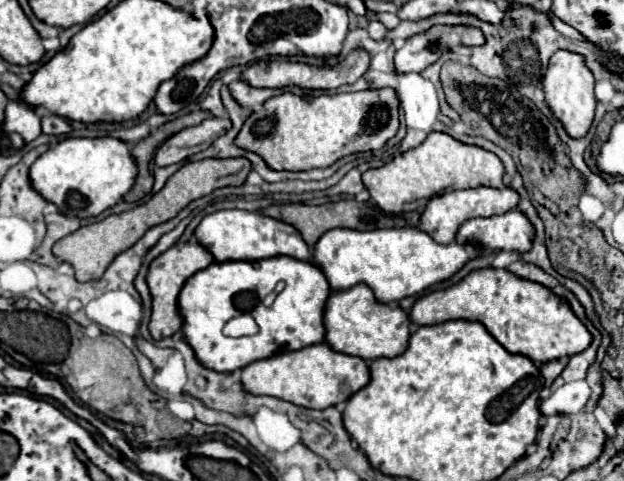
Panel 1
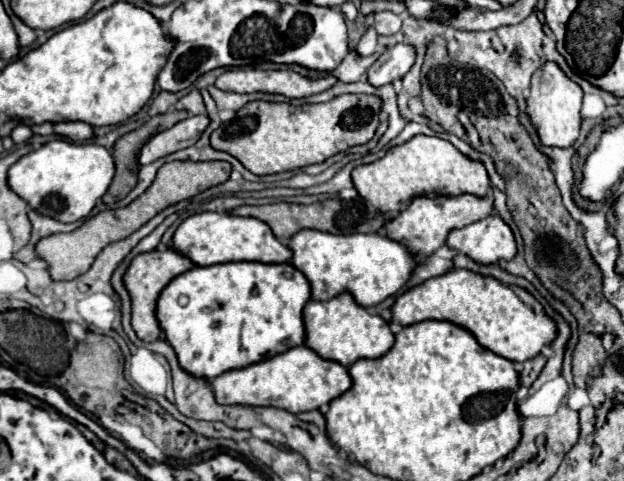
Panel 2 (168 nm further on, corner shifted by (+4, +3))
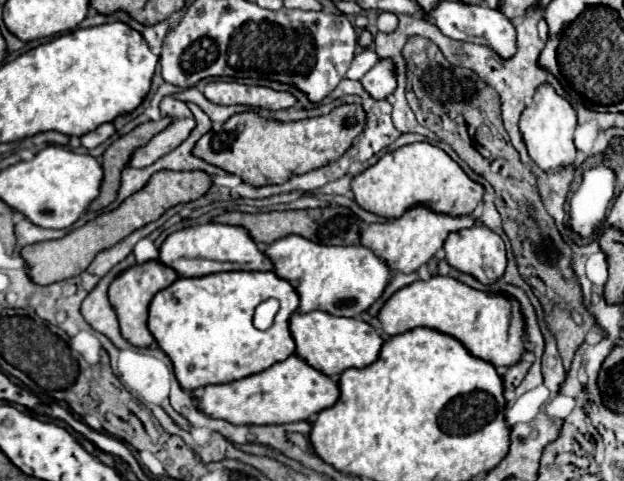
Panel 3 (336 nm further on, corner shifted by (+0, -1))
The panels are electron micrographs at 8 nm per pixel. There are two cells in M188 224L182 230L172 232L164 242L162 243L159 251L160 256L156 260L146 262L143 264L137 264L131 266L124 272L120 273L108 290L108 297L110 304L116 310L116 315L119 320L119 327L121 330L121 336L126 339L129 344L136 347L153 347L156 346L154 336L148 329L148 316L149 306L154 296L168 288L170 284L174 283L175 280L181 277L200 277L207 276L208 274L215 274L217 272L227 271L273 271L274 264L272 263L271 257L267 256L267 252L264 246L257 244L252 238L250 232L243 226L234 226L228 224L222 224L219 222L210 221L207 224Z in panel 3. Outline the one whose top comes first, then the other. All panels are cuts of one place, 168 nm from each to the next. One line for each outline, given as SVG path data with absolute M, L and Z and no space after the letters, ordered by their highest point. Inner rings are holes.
M210 221L207 224L188 224L182 230L172 232L162 243L158 256L159 262L165 266L174 268L178 275L181 277L200 277L207 276L208 274L215 274L217 272L227 271L273 271L274 264L271 257L267 256L264 246L257 244L252 238L250 232L243 226L234 226L222 224L219 222Z
M158 259L146 262L143 264L137 264L131 266L124 272L120 273L112 284L110 284L110 289L108 290L108 297L110 304L116 310L116 315L119 320L119 327L121 330L121 336L126 339L129 344L136 347L153 347L156 346L154 336L152 332L148 329L148 316L149 316L149 306L154 296L168 288L170 284L174 283L181 276L178 272L170 266L165 266Z

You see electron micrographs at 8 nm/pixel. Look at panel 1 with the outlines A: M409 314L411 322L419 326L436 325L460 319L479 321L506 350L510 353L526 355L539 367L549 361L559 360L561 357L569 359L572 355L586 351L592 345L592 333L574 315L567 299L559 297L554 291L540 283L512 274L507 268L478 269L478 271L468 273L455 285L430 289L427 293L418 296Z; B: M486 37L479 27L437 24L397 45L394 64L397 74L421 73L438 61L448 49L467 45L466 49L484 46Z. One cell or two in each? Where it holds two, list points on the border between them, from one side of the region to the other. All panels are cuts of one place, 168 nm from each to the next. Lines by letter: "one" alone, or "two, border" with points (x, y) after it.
A: one
B: one

